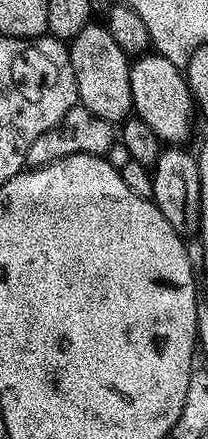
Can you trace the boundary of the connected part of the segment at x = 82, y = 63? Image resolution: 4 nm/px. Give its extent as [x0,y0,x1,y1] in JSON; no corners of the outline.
[69,21,133,125]

